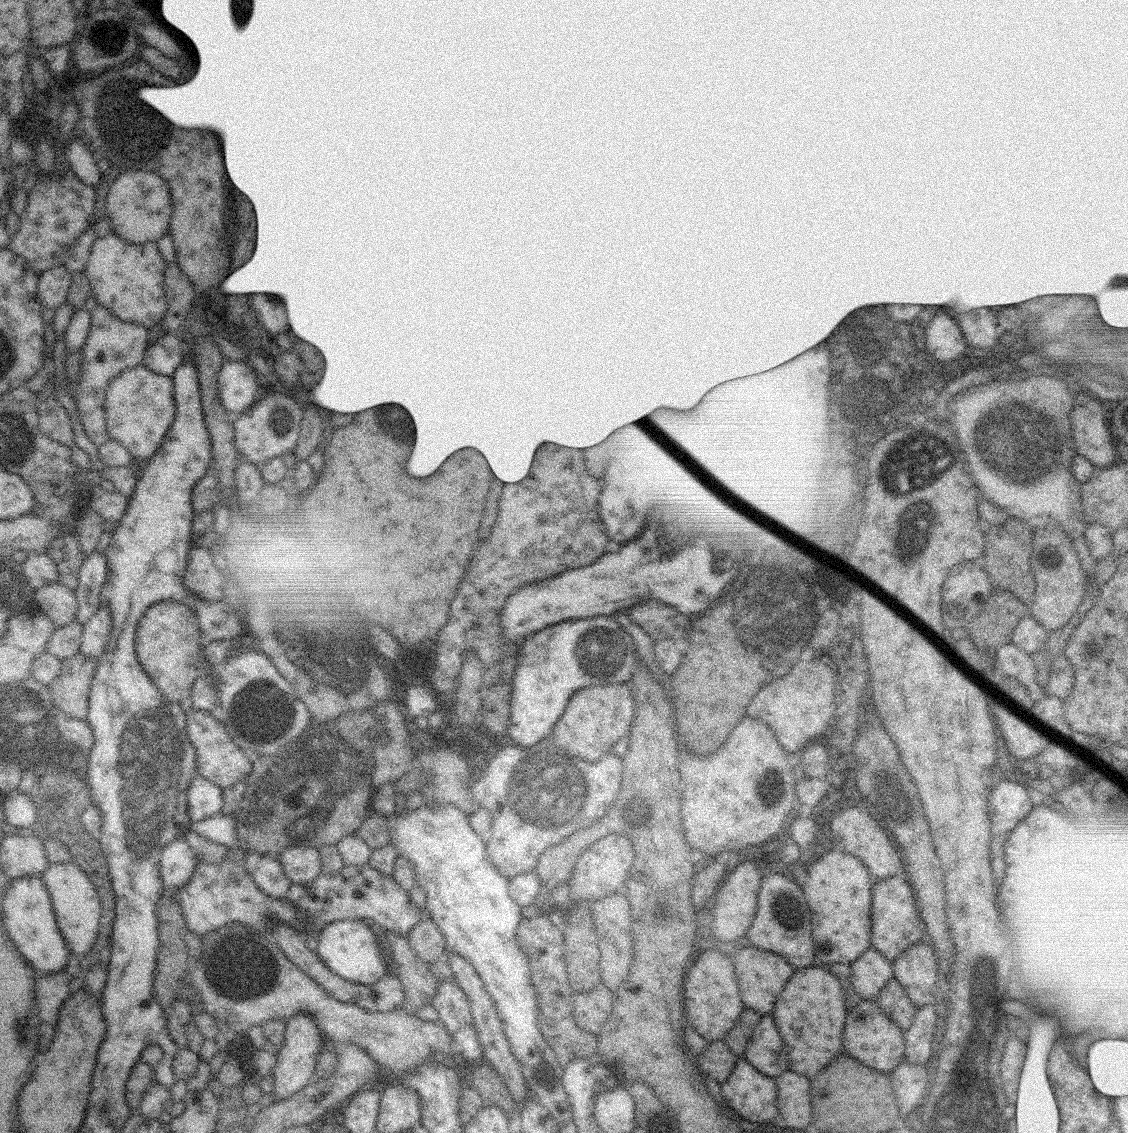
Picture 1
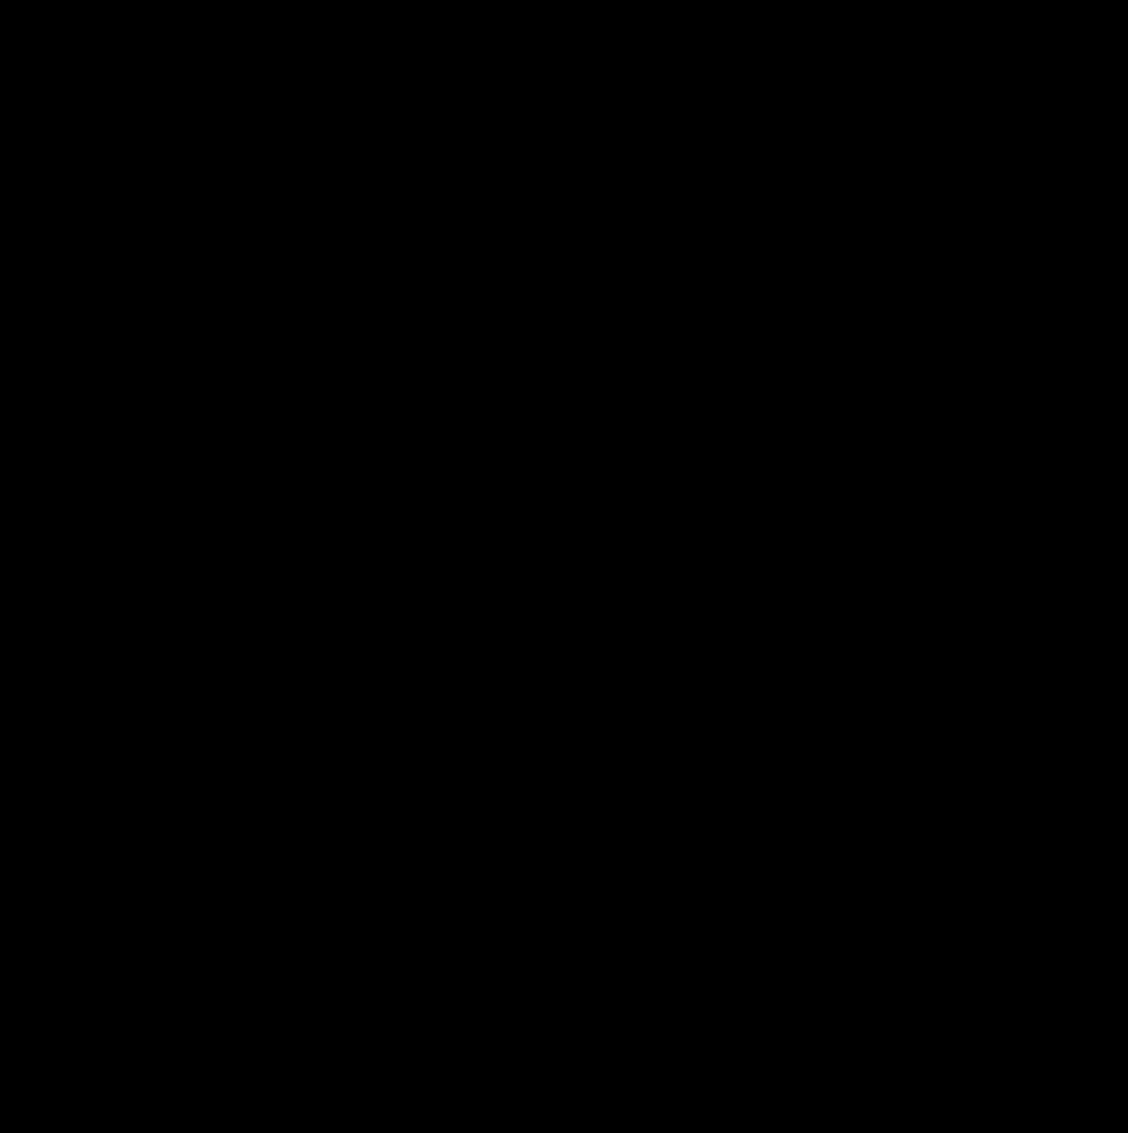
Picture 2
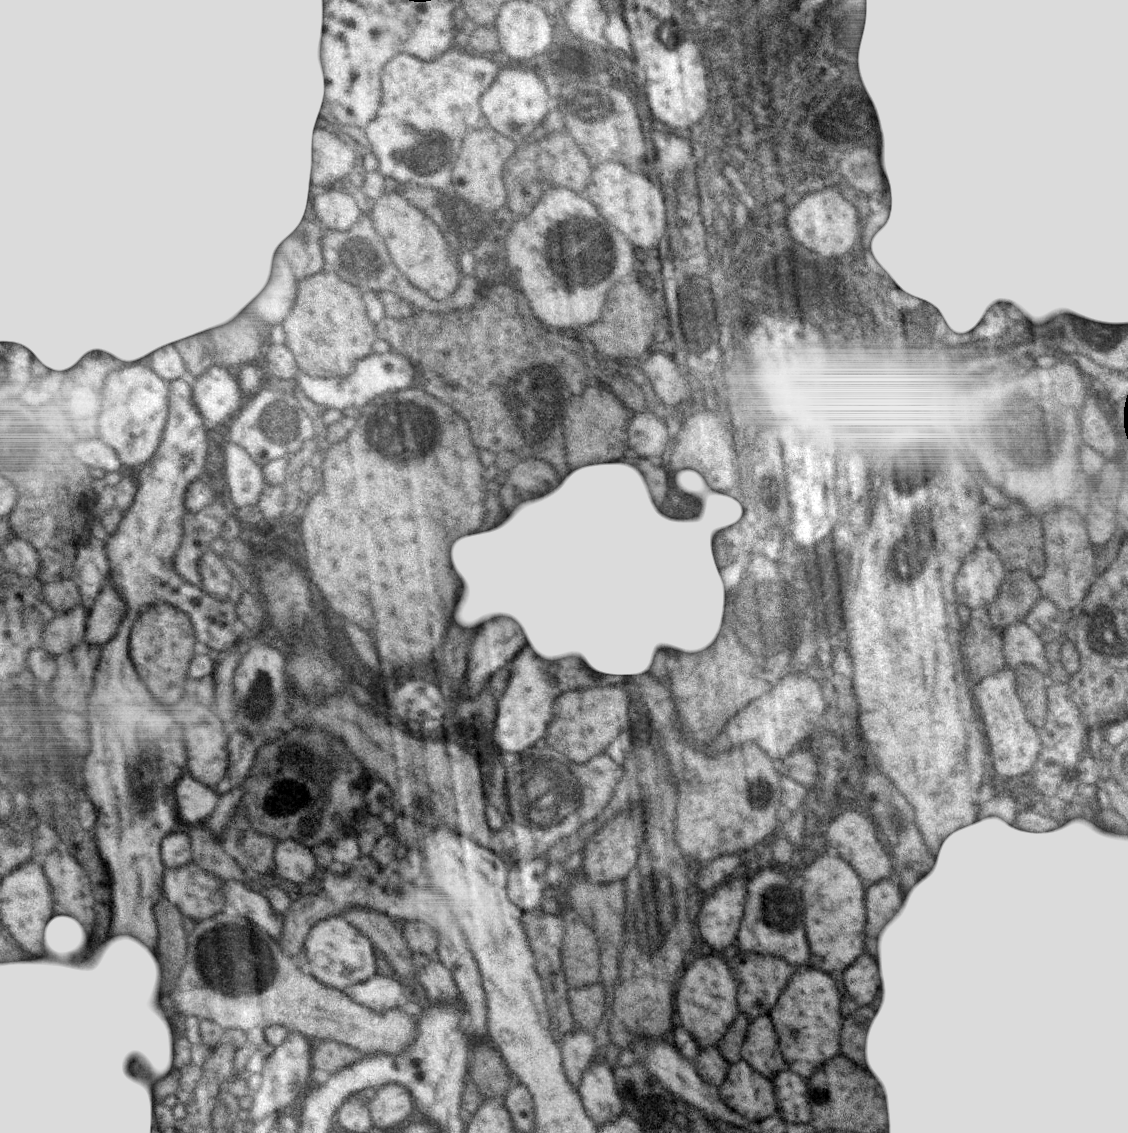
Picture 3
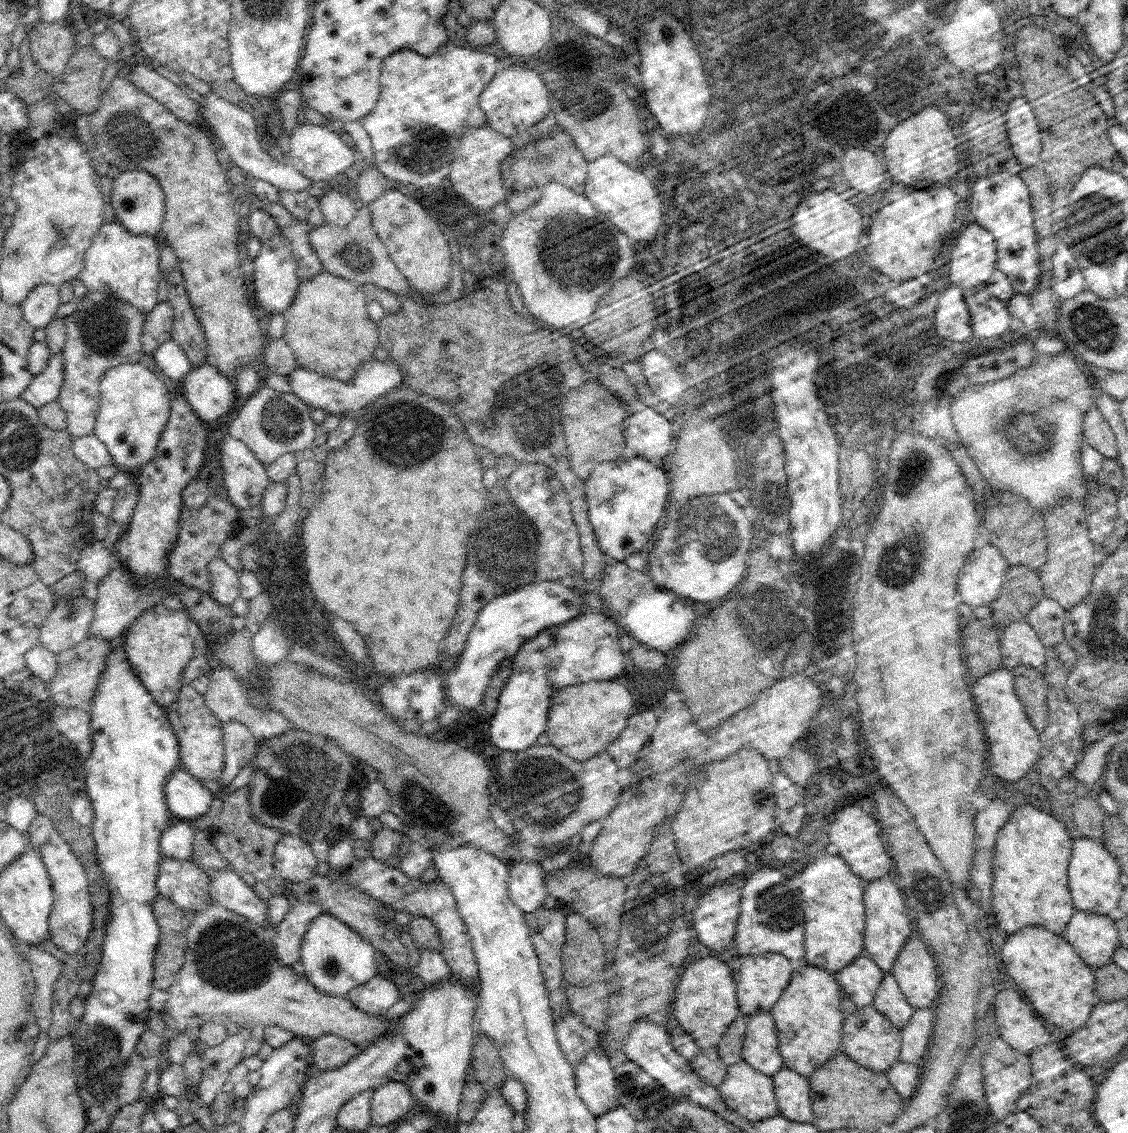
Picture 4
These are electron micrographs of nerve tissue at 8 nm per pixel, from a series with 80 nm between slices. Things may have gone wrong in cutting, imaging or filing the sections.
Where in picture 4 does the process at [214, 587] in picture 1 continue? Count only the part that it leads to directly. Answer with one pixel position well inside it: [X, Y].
[224, 587]

